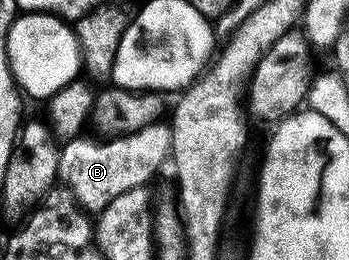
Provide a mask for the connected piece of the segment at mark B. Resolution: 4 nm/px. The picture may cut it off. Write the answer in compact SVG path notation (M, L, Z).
M154 124L151 126L145 126L142 130L140 130L139 132L135 132L134 134L113 136L110 137L108 140L101 141L105 142L88 142L88 140L85 139L85 136L78 136L72 140L66 141L64 145L60 147L61 159L59 160L59 168L57 169L60 181L62 183L65 181L66 184L69 185L70 192L74 194L74 196L72 195L72 197L75 199L76 205L85 212L90 212L89 210L94 210L94 212L103 211L107 208L109 204L111 204L113 200L115 200L117 196L122 196L123 192L129 192L132 189L139 189L141 187L144 187L146 183L148 183L148 178L151 177L152 174L155 173L156 170L164 164L165 157L168 159L171 154L171 130L170 127L165 124Z

